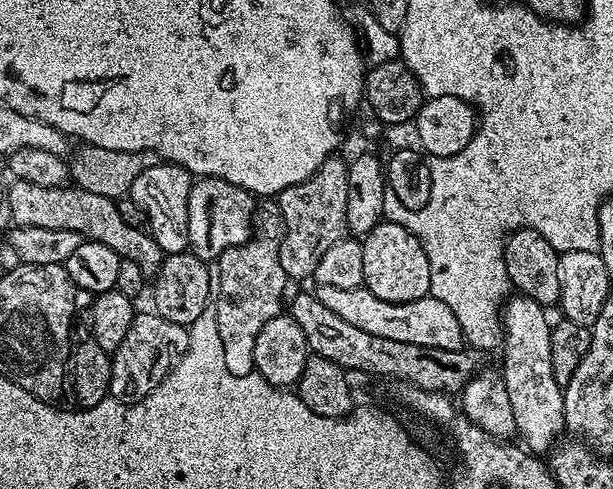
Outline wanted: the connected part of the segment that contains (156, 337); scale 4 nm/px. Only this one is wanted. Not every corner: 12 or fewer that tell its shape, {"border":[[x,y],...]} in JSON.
{"border":[[139,311],[110,357],[110,396],[143,400],[187,350],[187,325]]}

